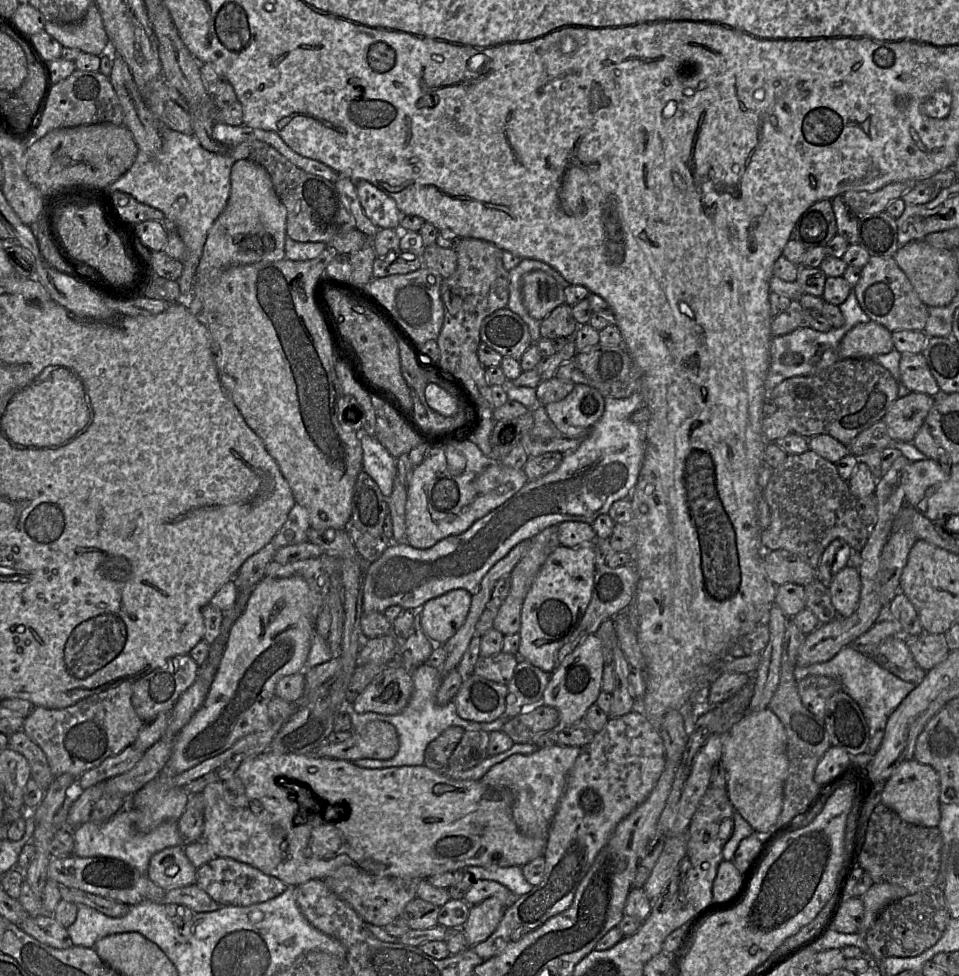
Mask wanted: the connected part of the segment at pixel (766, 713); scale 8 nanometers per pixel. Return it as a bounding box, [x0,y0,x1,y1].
[720,708,788,832]

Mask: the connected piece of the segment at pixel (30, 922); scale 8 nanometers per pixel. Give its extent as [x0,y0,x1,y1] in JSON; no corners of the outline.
[20,915,73,949]

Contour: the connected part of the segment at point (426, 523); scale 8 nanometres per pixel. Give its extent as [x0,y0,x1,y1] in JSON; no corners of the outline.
[405,440,526,549]

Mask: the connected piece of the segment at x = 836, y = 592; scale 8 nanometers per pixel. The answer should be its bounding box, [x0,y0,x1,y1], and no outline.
[828,566,861,617]

